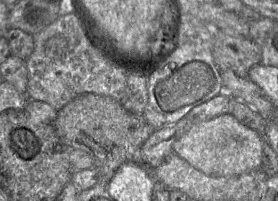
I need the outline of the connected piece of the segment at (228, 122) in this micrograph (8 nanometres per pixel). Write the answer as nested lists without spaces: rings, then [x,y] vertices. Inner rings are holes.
[[[226,113],[190,127],[173,145],[173,152],[209,176],[230,177],[262,168],[261,134]]]

